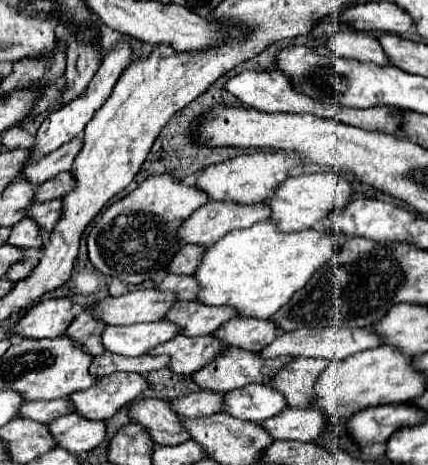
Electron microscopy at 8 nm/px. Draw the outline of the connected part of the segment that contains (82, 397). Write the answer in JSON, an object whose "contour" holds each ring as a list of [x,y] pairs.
{"contour":[[[112,374],[102,376],[86,390],[68,396],[74,412],[88,420],[108,420],[114,412],[128,406],[136,396],[146,390],[142,374]]]}

